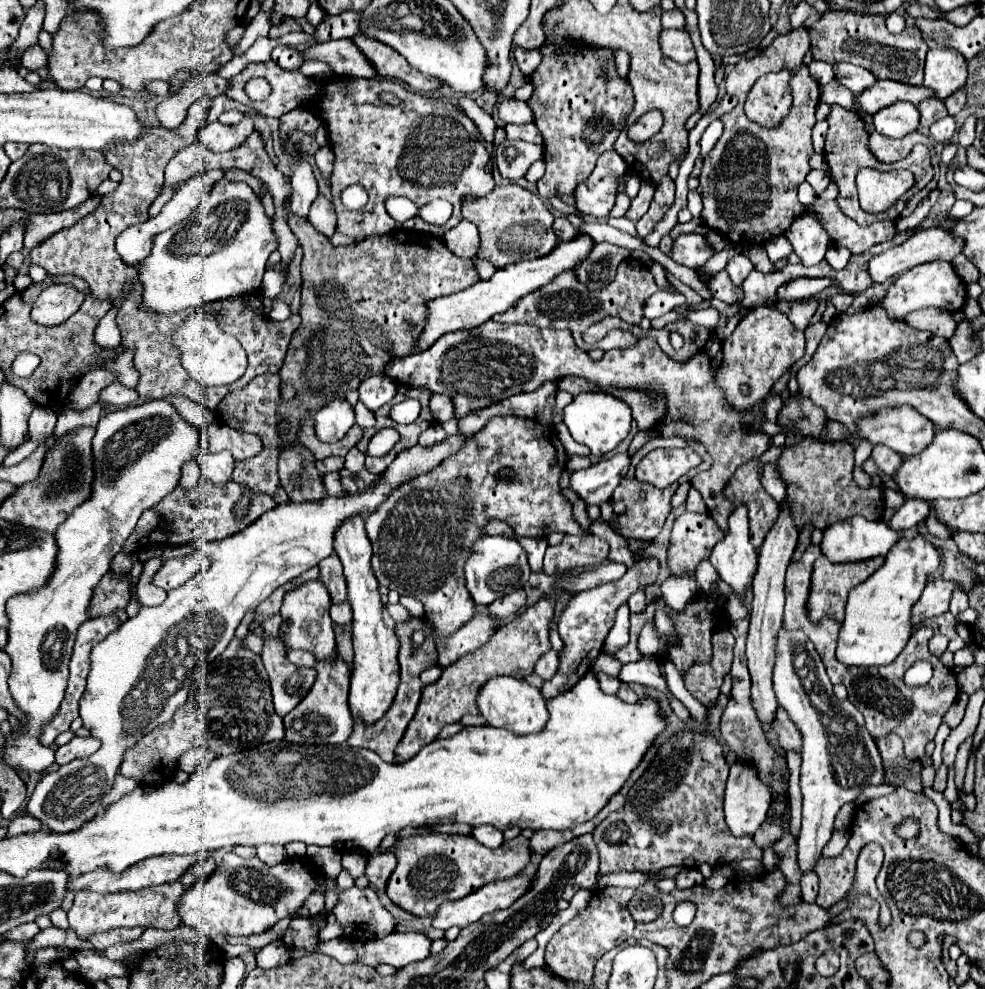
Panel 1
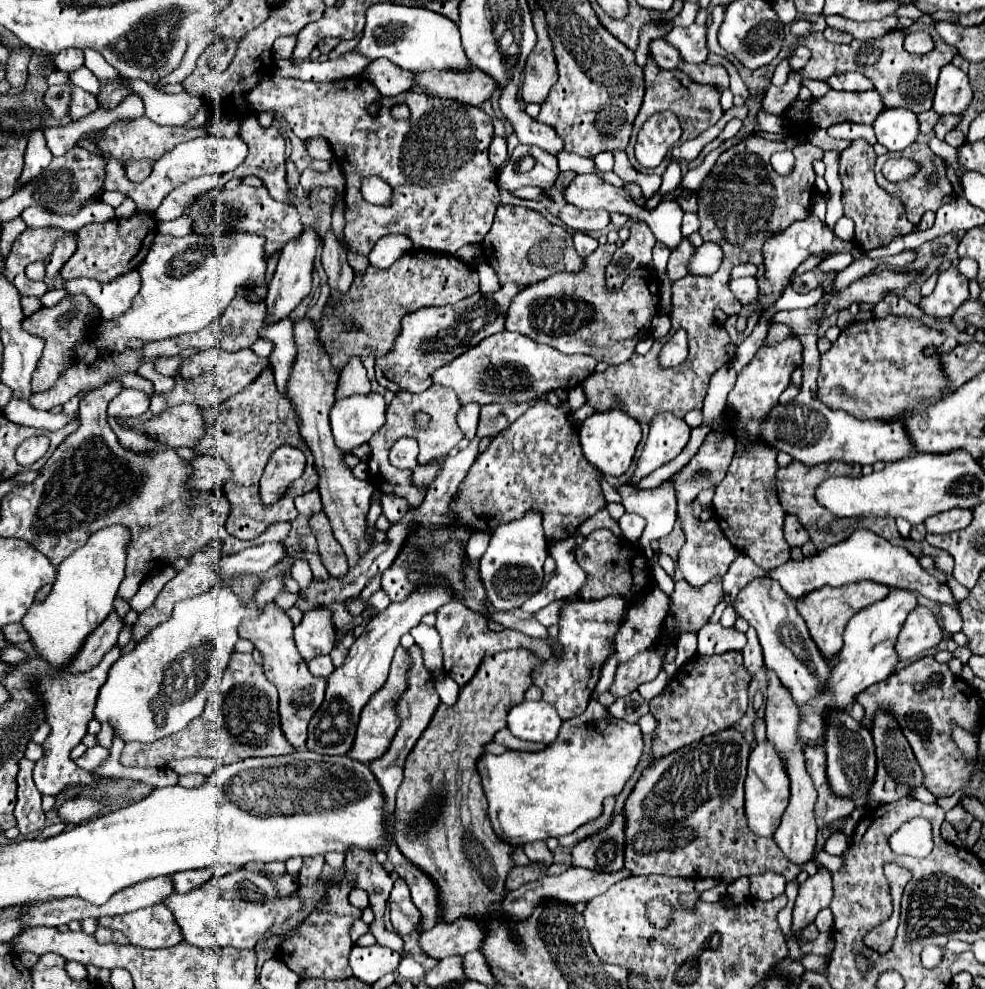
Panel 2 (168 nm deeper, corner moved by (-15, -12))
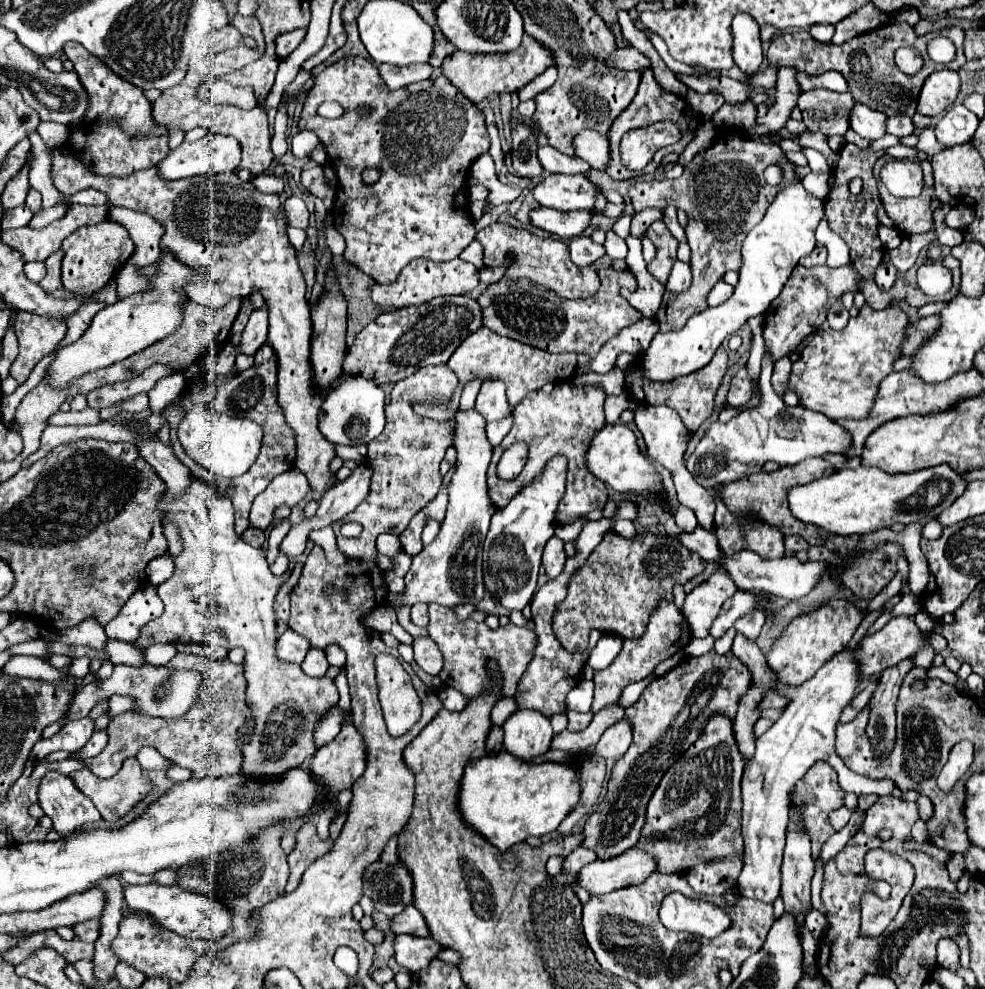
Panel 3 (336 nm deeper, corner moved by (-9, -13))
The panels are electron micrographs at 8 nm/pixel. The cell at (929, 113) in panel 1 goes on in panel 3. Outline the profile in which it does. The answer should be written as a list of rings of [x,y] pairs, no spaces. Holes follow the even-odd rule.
[[[889,117],[887,119],[887,133],[899,135],[899,137],[907,137],[915,131],[911,117]]]

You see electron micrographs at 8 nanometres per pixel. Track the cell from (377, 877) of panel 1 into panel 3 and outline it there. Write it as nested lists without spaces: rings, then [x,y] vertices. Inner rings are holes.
[[[407,905],[397,917],[391,919],[391,931],[395,935],[401,935],[401,933],[409,933],[409,935],[417,935],[417,937],[431,935],[423,915],[419,913],[419,909],[415,905]]]

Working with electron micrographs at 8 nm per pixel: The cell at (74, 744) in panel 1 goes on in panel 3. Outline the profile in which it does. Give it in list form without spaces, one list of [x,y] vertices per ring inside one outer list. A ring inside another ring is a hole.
[[[95,731],[93,733],[93,737],[89,739],[89,743],[83,747],[83,749],[79,749],[77,753],[73,753],[73,757],[77,757],[77,759],[91,759],[91,757],[97,757],[103,749],[105,749],[105,745],[107,745],[107,731]]]

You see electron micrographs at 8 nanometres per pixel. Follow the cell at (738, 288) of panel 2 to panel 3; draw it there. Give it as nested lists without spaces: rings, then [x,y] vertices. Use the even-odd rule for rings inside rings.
[[[723,279],[711,289],[711,293],[709,293],[709,297],[707,297],[707,301],[709,301],[709,307],[717,307],[717,305],[721,305],[721,303],[725,303],[731,295],[733,295],[733,285],[729,285],[729,283],[725,283]]]

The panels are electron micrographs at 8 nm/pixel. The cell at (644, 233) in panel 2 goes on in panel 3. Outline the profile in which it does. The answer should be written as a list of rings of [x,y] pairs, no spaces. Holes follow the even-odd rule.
[[[645,209],[645,211],[639,211],[633,215],[633,221],[631,221],[631,235],[637,237],[637,239],[643,239],[645,237],[645,231],[647,227],[661,219],[663,217],[663,209]]]

